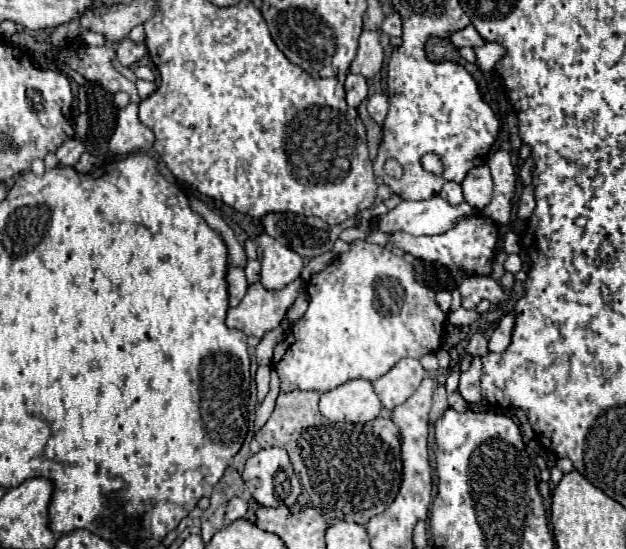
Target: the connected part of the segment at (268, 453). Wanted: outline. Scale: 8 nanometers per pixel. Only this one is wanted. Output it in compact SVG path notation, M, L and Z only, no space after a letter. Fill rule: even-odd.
M261 448L257 454L253 454L243 470L243 482L249 488L251 496L263 504L263 506L289 506L295 508L299 496L301 496L301 482L293 470L293 464L283 452L283 448Z

